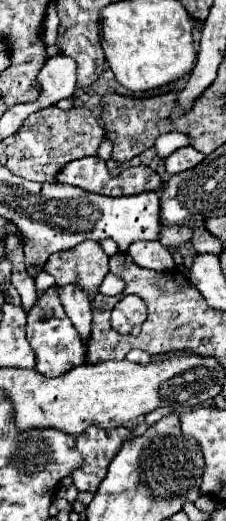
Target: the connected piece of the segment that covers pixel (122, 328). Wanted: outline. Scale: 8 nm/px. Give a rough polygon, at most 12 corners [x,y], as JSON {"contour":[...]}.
{"contour":[[124,295],[112,309],[112,329],[130,333],[146,319],[144,301]]}

